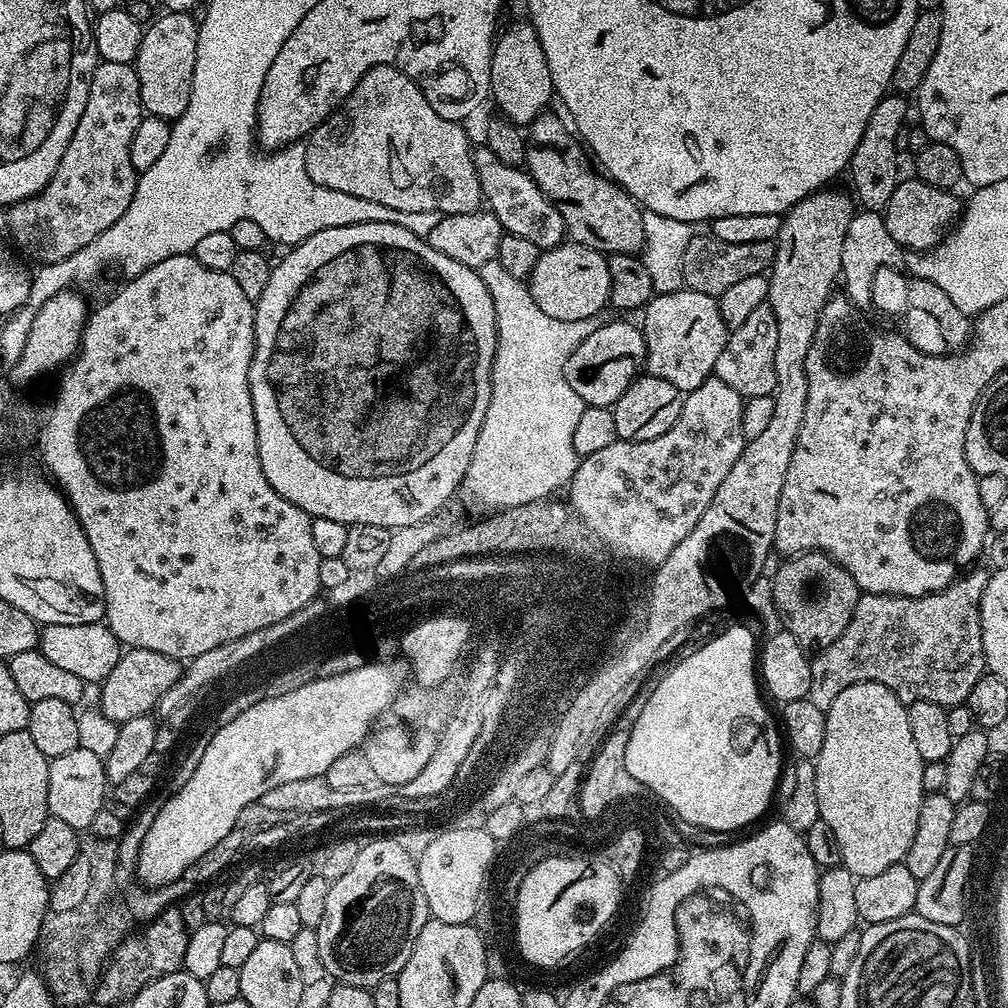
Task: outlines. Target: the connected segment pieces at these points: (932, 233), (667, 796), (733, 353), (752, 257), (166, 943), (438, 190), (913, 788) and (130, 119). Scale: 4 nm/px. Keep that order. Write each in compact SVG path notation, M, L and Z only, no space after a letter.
M915 178L901 179L896 185L894 194L890 194L890 202L882 210L886 230L890 230L890 238L898 242L901 248L914 252L927 252L944 241L962 215L962 200L956 197L955 191L946 188L935 188Z
M743 626L728 628L717 634L713 640L696 648L685 660L676 660L668 673L654 686L650 698L646 698L646 706L642 706L642 714L638 714L638 722L630 730L630 742L626 742L626 770L634 774L634 778L644 787L648 787L660 799L665 809L677 812L688 824L696 828L705 828L708 832L732 832L735 828L744 828L751 820L756 820L768 808L772 800L772 791L776 788L776 779L780 776L780 744L782 748L782 732L774 721L768 717L768 708L764 705L761 685L758 683L758 640Z
M766 302L753 310L750 318L742 322L742 326L731 329L726 346L722 346L722 354L718 354L715 376L726 386L734 386L741 396L772 396L776 390L774 374L774 350L778 346L778 318L774 318L774 310Z
M698 234L686 246L686 254L682 254L682 274L684 275L684 287L719 297L729 286L742 282L742 278L754 278L765 275L771 269L776 254L776 245L773 241L766 242L722 242L711 234Z
M173 906L157 915L150 923L113 949L93 993L93 1003L102 1006L131 1003L133 997L152 981L166 974L181 971L189 942L189 930L182 920L179 907Z
M379 64L370 70L366 70L366 74L362 74L362 78L354 86L354 90L347 96L336 111L331 112L324 121L315 128L306 137L304 144L304 153L306 154L306 174L310 174L310 178L318 186L329 188L330 190L338 190L342 194L354 194L354 198L362 198L366 202L378 202L378 206L390 206L390 210L410 210L411 212L438 212L453 216L459 212L474 212L481 207L482 197L480 195L480 183L478 182L478 174L476 167L472 161L473 145L468 144L468 136L464 133L465 125L463 123L447 120L442 118L442 114L438 114L438 110L434 110L434 106L430 106L428 95L424 93L423 88L419 88L413 80L407 76L399 68L392 64Z
M862 682L842 690L842 694L838 694L838 698L834 698L832 705L826 709L824 717L826 718L826 738L822 741L822 750L818 750L818 754L814 758L820 819L824 820L826 826L830 826L830 830L834 830L834 835L838 837L838 847L842 849L840 864L846 870L850 870L852 876L859 878L882 874L882 870L901 863L910 850L910 842L914 842L914 834L918 834L918 814L922 810L922 802L926 795L922 786L922 770L926 762L922 758L922 754L918 754L918 745L910 734L910 718L907 707L886 686L882 686L878 682Z
M122 62L97 63L88 82L88 97L82 118L78 118L78 126L66 146L66 154L62 154L62 162L58 162L58 170L54 170L50 182L39 194L19 200L7 209L6 232L12 235L11 243L25 257L33 256L40 264L62 262L62 258L78 254L82 246L90 246L98 234L110 230L110 226L126 214L126 206L130 206L130 198L134 198L138 179L137 170L130 160L131 139L141 117L140 87L135 67Z

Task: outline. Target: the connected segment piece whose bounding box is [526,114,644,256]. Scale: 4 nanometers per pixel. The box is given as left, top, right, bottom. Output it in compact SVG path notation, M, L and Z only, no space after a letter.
M541 114L527 125L526 171L562 214L564 231L571 243L605 254L639 253L644 247L640 205L615 180L597 171L567 123L564 125L558 117L548 115Z

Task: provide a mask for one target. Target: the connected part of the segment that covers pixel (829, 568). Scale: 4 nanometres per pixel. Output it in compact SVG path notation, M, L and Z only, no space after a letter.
M804 552L783 561L784 565L771 577L774 606L780 615L783 631L794 634L805 650L830 646L834 638L850 626L854 606L861 596L854 578L825 552Z

